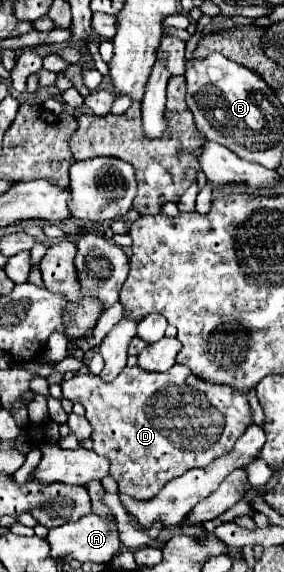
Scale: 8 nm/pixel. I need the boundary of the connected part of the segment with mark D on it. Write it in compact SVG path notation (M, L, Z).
M174 365L166 373L148 373L140 367L124 367L122 373L106 383L96 375L76 373L70 381L62 381L64 399L78 401L86 409L86 419L92 425L94 451L110 459L110 475L120 487L120 493L126 493L134 499L156 497L162 487L180 477L182 473L194 467L206 467L214 459L228 453L238 435L252 425L252 409L248 397L242 391L230 385L218 385L204 381L190 373L184 365Z

